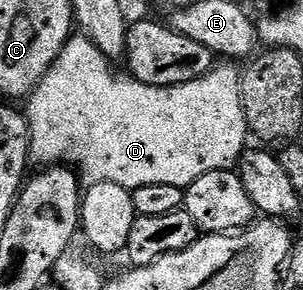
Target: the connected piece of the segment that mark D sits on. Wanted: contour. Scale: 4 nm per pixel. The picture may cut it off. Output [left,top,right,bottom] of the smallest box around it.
[26,35,250,190]

